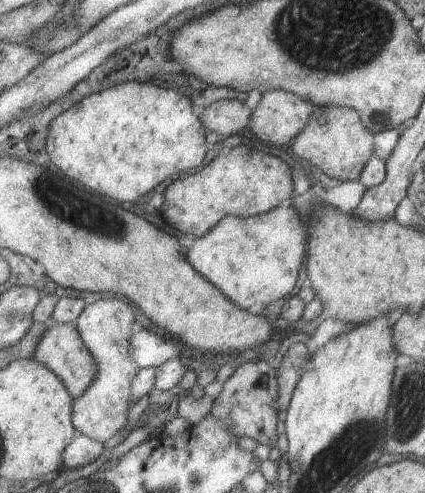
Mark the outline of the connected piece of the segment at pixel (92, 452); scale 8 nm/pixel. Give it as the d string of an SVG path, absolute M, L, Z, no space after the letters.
M79 433L65 447L63 468L69 470L87 466L103 454L103 449L104 443Z

